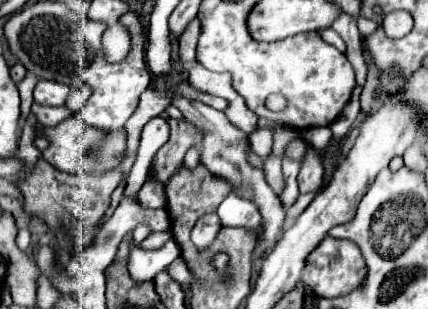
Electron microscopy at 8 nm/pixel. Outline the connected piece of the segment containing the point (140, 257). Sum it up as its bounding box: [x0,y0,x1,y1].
[128,240,180,284]

